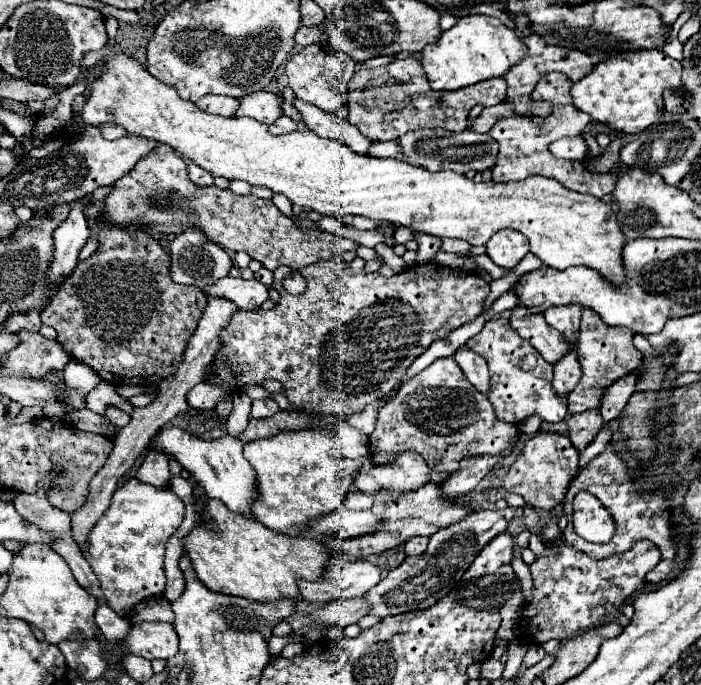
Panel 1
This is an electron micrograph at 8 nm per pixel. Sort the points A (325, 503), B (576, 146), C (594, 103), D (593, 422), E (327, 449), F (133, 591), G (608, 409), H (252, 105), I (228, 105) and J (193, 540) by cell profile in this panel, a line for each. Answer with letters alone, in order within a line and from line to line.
A E
B
C
D
F
G
H
I
J

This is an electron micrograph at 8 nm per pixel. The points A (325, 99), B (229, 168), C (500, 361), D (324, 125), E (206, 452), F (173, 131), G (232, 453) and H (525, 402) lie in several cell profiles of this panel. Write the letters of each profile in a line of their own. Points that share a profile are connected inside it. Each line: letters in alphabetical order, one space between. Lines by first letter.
A
B F
C H
D
E G

